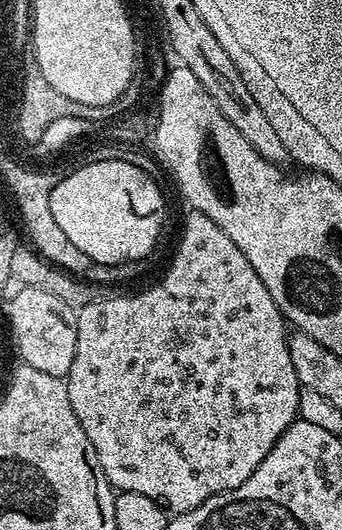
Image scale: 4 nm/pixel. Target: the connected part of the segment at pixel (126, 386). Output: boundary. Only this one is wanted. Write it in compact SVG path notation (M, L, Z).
M195 211L189 212L184 221L184 234L180 237L180 246L172 257L172 266L164 273L164 278L157 285L136 293L133 297L105 296L103 301L95 301L84 305L76 314L78 327L78 347L74 351L74 363L70 363L70 371L66 378L70 407L74 407L74 415L78 415L78 423L82 423L82 431L86 431L86 439L94 443L94 451L98 455L98 463L102 463L102 471L112 484L113 490L125 493L138 491L138 495L146 495L154 499L173 514L185 513L219 493L230 491L234 487L242 487L250 475L270 455L274 443L297 420L299 414L298 399L302 388L298 375L294 375L294 362L290 359L288 346L289 334L284 333L286 318L280 312L270 291L266 291L266 283L258 279L258 271L250 267L250 259L234 247L234 239L211 221L206 215Z

